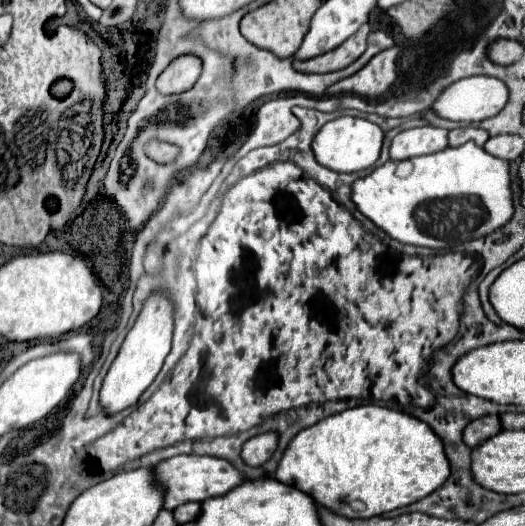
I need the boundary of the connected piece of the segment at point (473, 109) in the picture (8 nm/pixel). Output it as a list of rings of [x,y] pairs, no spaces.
[[[470,76],[470,78],[462,78],[450,86],[446,86],[440,96],[434,100],[432,110],[436,116],[446,118],[446,120],[462,120],[462,122],[480,122],[486,118],[496,116],[504,104],[506,104],[506,88],[502,84],[502,80],[494,78],[494,76]]]

